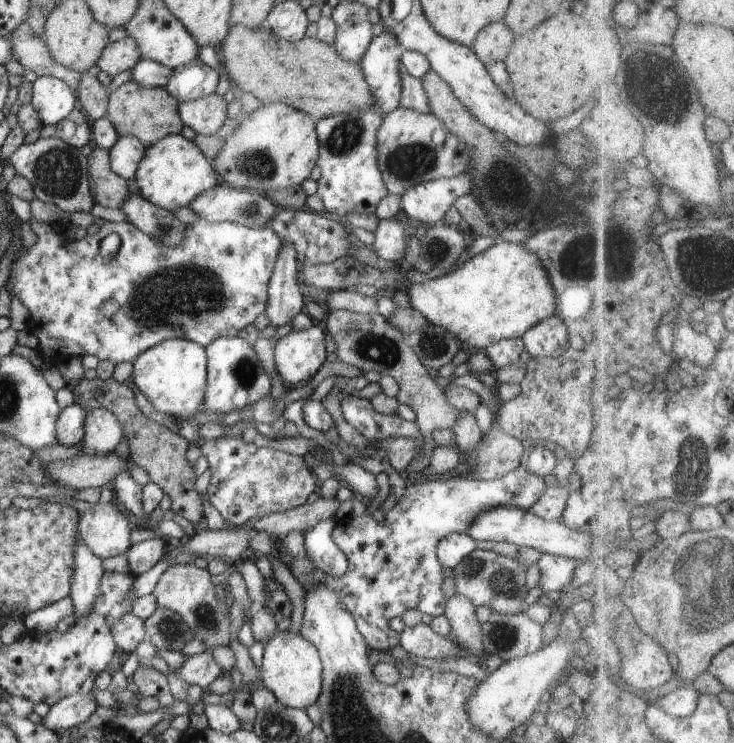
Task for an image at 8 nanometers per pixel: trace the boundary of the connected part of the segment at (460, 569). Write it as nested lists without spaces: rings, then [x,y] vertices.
[[[476,548],[453,569],[453,581],[457,595],[468,598],[474,607],[489,607],[496,613],[516,615],[525,612],[523,610],[528,608],[527,569],[512,556]]]

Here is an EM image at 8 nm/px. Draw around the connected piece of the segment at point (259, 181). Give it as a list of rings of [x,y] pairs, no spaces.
[[[284,102],[262,103],[254,112],[238,120],[238,126],[224,142],[221,152],[212,162],[221,182],[236,188],[266,196],[269,190],[287,189],[302,185],[310,177],[319,158],[319,141],[315,132],[316,120]]]

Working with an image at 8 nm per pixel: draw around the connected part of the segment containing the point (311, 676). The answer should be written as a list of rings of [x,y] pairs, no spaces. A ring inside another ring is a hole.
[[[276,630],[264,644],[264,658],[262,668],[260,668],[262,671],[260,672],[260,679],[263,686],[270,690],[278,703],[284,707],[305,710],[308,706],[315,704],[320,697],[323,682],[323,663],[318,648],[300,634],[292,634],[288,631],[280,632],[280,630]]]

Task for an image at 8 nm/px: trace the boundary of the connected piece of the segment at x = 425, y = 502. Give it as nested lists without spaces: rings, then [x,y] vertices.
[[[521,464],[513,472],[492,481],[477,481],[470,478],[430,477],[422,482],[407,484],[404,496],[396,502],[396,505],[388,514],[384,514],[385,520],[380,522],[370,515],[349,515],[342,521],[338,521],[333,534],[333,542],[344,552],[349,568],[346,574],[340,577],[332,577],[317,570],[308,559],[303,541],[304,533],[294,532],[288,534],[282,541],[283,548],[287,551],[290,569],[304,589],[314,591],[319,585],[333,590],[339,599],[339,604],[354,618],[357,630],[364,638],[370,649],[380,650],[390,654],[392,646],[398,645],[399,634],[389,628],[389,620],[400,617],[406,610],[418,610],[420,613],[435,617],[445,615],[446,596],[442,592],[442,584],[445,580],[442,566],[437,561],[437,544],[441,539],[451,533],[466,533],[479,517],[490,510],[502,507],[515,507],[516,509],[529,509],[540,499],[544,490],[548,487],[545,480],[535,476]]]

